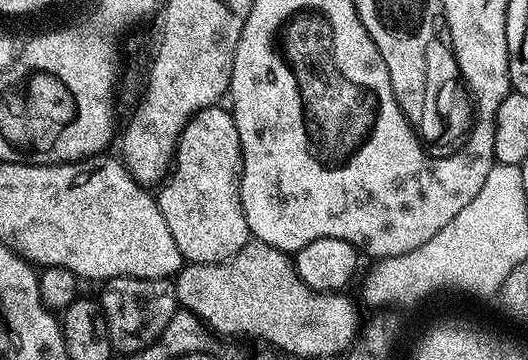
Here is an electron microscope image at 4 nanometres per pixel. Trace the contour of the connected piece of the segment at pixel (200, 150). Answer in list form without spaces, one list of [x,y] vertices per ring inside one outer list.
[[[224,106],[203,108],[180,135],[174,167],[158,192],[170,238],[187,263],[217,264],[248,243],[250,233],[240,197],[241,167],[238,126],[231,111]]]

